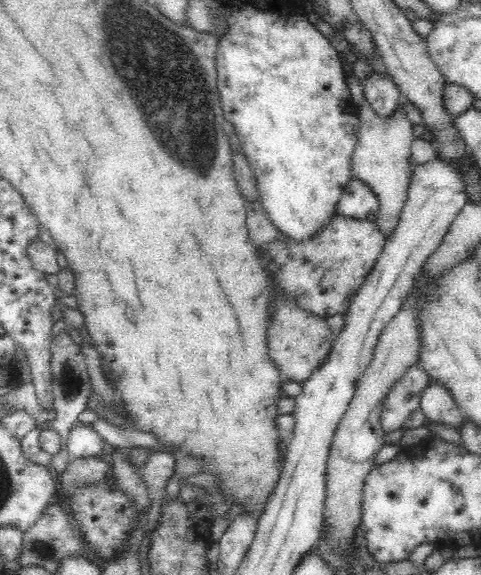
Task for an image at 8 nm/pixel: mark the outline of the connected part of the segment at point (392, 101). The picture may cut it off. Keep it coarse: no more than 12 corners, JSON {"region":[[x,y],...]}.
{"region":[[389,74],[361,82],[373,111],[389,119],[403,94]]}

